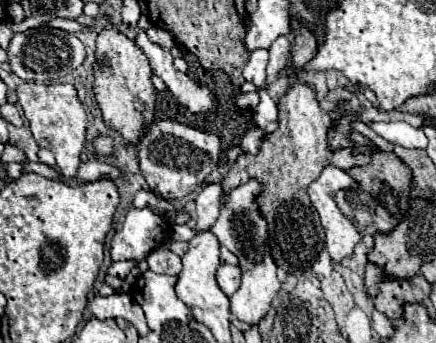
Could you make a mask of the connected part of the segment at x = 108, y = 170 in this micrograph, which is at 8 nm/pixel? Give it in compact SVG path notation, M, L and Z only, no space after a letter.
M90 159L90 161L86 161L86 163L82 163L80 165L80 169L78 169L78 173L76 173L76 181L94 181L94 179L98 179L98 177L106 177L106 175L110 175L112 179L116 179L116 177L120 177L122 173L114 167L114 165L108 165L108 163L100 163L100 161L94 161L94 159Z

